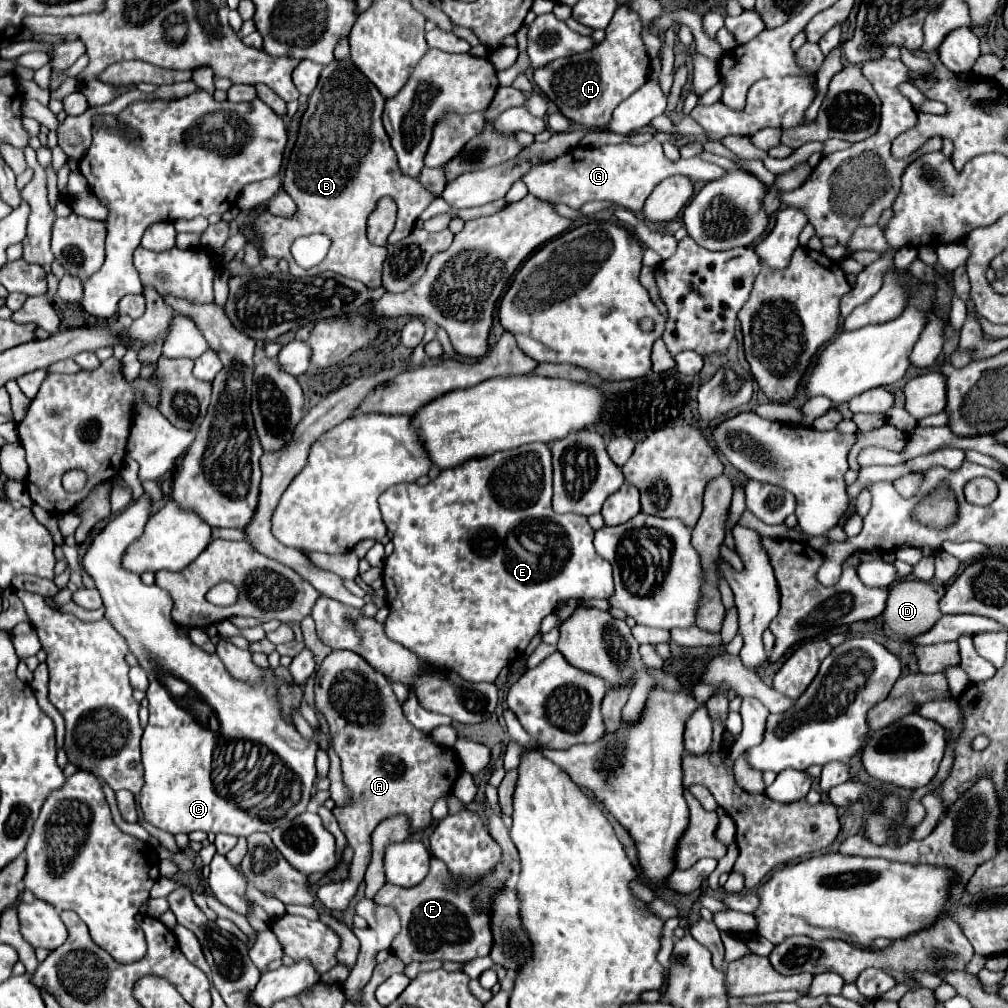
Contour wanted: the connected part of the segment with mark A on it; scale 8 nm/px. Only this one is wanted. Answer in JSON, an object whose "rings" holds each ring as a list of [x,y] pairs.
{"rings":[[[333,650],[323,660],[315,674],[315,704],[329,722],[333,748],[341,758],[343,784],[351,792],[345,806],[333,808],[333,816],[355,850],[351,878],[330,882],[317,890],[317,898],[331,912],[343,912],[369,866],[373,830],[385,818],[403,814],[415,834],[431,826],[431,806],[439,798],[447,800],[449,814],[465,810],[465,804],[453,794],[453,784],[463,768],[451,748],[435,744],[405,718],[391,682],[355,652]]]}

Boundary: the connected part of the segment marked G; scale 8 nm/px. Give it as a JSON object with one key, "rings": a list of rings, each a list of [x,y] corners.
{"rings":[[[651,140],[643,146],[619,144],[619,146],[601,146],[601,148],[575,148],[555,160],[533,166],[523,176],[523,182],[527,185],[529,193],[537,198],[544,201],[559,201],[573,210],[579,210],[591,200],[607,200],[631,212],[641,212],[653,188],[663,178],[675,174],[683,174],[691,180],[711,182],[723,178],[725,170],[705,160],[699,160],[697,156],[689,160],[679,158],[677,162],[671,162],[665,158],[661,144],[657,140]]]}

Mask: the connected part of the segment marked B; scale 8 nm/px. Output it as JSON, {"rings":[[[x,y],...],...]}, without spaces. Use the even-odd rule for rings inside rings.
{"rings":[[[349,58],[333,60],[323,68],[319,84],[309,96],[307,110],[301,116],[297,142],[289,154],[283,178],[283,190],[295,200],[297,212],[293,218],[279,218],[259,210],[253,220],[253,234],[263,256],[285,258],[293,276],[313,276],[331,270],[359,280],[369,288],[379,288],[387,248],[367,240],[367,218],[379,198],[391,196],[397,204],[397,222],[389,234],[389,244],[409,236],[417,216],[435,200],[435,194],[427,192],[417,178],[409,178],[399,170],[397,156],[381,124],[383,104],[383,94],[377,92],[375,84],[371,84]],[[313,232],[329,236],[331,248],[323,262],[305,270],[293,260],[289,246],[297,236]]]}

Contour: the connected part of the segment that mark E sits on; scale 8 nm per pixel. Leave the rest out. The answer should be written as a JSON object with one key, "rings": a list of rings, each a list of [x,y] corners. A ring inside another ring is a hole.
{"rings":[[[525,444],[525,446],[519,446],[515,450],[507,450],[507,452],[495,452],[493,456],[487,456],[487,458],[473,458],[473,460],[467,460],[465,464],[461,464],[459,468],[453,468],[453,470],[443,470],[435,480],[431,480],[429,484],[425,486],[419,486],[419,484],[397,484],[397,486],[391,486],[387,488],[381,496],[379,496],[379,510],[381,510],[381,516],[383,516],[383,522],[387,526],[387,530],[391,532],[391,540],[395,544],[395,550],[393,554],[385,560],[385,568],[383,568],[383,586],[387,590],[387,604],[389,604],[389,616],[387,620],[383,622],[385,626],[385,632],[387,632],[387,638],[389,640],[395,640],[399,644],[403,644],[409,652],[415,652],[415,656],[419,660],[425,660],[427,666],[431,668],[437,668],[437,670],[449,670],[449,672],[455,672],[459,676],[463,676],[463,680],[467,682],[495,682],[495,678],[499,676],[499,672],[509,666],[513,660],[517,660],[519,656],[523,656],[529,640],[539,632],[539,626],[541,626],[541,620],[551,614],[555,610],[555,606],[565,600],[565,598],[611,598],[613,596],[613,576],[611,576],[611,564],[607,560],[603,560],[595,548],[593,548],[593,528],[589,526],[587,518],[585,516],[577,516],[577,514],[555,514],[551,510],[551,452],[549,452],[549,446],[547,444]]]}

